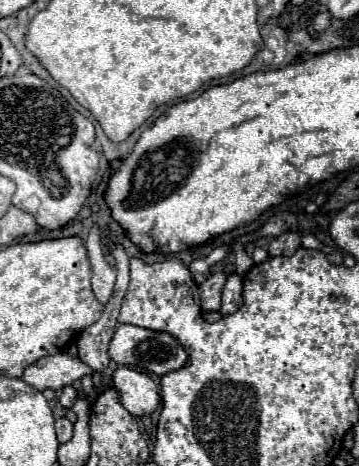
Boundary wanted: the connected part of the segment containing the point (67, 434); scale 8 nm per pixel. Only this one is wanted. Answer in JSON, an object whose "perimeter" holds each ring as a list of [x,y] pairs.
{"perimeter":[[[59,418],[55,422],[55,430],[57,430],[57,438],[59,438],[61,444],[71,440],[71,436],[73,436],[73,424],[67,418]]]}

